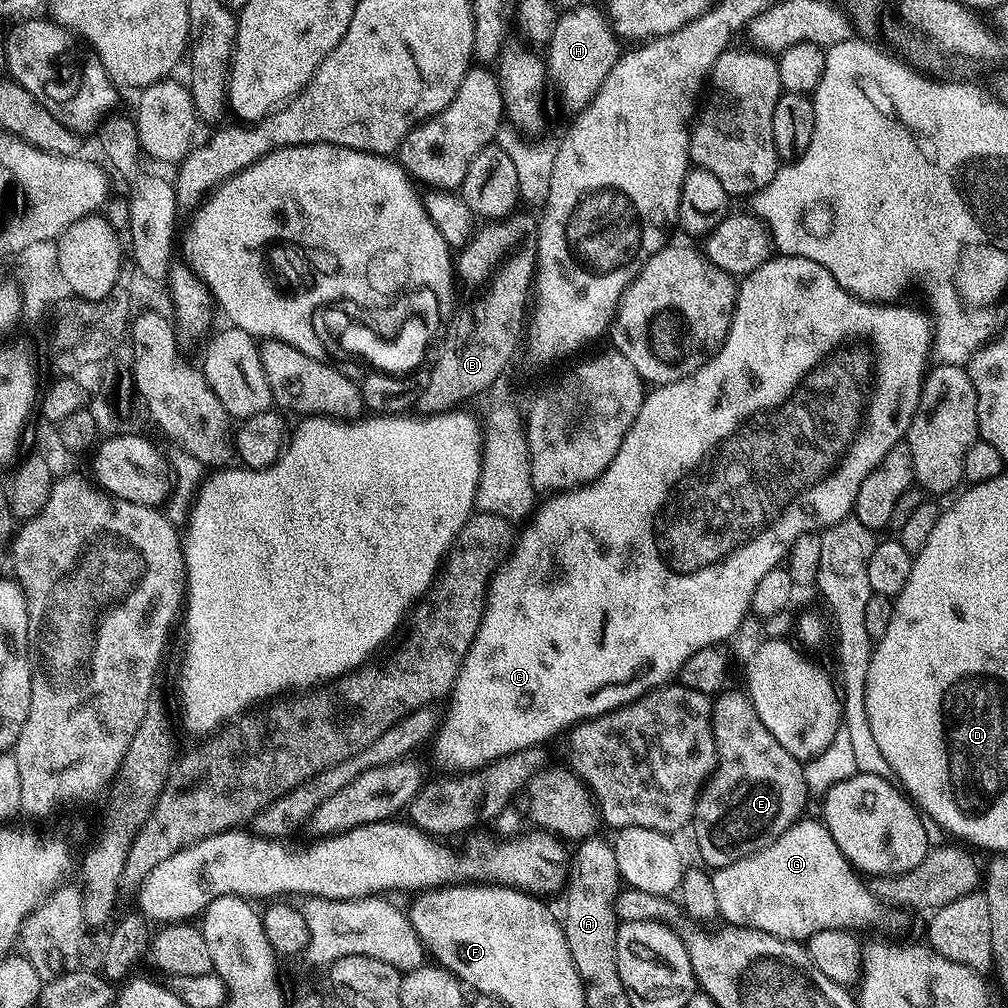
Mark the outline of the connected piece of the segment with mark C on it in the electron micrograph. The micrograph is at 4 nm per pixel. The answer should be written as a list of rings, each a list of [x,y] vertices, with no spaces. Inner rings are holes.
[[[773,255],[765,264],[758,266],[739,281],[736,289],[736,309],[732,315],[732,325],[723,346],[715,354],[709,356],[706,363],[698,371],[693,372],[691,376],[682,378],[673,384],[661,384],[653,387],[645,395],[642,406],[638,410],[638,416],[634,418],[634,422],[628,428],[628,433],[622,438],[622,446],[618,446],[618,454],[614,454],[610,466],[606,466],[606,470],[601,472],[600,477],[597,480],[589,481],[588,484],[581,484],[579,487],[549,495],[548,501],[545,504],[543,501],[533,511],[530,519],[523,525],[525,528],[521,532],[519,529],[514,540],[514,547],[509,551],[500,567],[497,568],[495,576],[492,577],[488,585],[484,613],[480,619],[480,624],[476,627],[476,635],[472,638],[470,650],[464,656],[460,673],[456,675],[456,682],[452,686],[450,699],[447,701],[447,704],[449,703],[448,713],[442,716],[436,729],[434,737],[436,760],[438,763],[444,764],[445,773],[475,772],[476,769],[484,768],[487,764],[493,764],[495,760],[511,752],[520,752],[523,748],[543,745],[548,742],[544,740],[558,735],[559,732],[561,734],[567,733],[573,726],[585,720],[592,720],[595,716],[612,712],[615,708],[621,708],[623,704],[629,704],[630,701],[637,700],[647,692],[667,685],[669,683],[667,680],[671,676],[673,679],[679,673],[680,667],[686,662],[686,658],[690,658],[690,654],[702,650],[702,646],[719,644],[736,635],[736,628],[742,623],[744,616],[749,615],[754,588],[761,581],[762,576],[769,573],[770,570],[774,570],[781,563],[782,560],[780,559],[783,556],[785,559],[789,555],[792,544],[800,535],[813,533],[815,530],[823,530],[838,523],[839,520],[849,519],[850,513],[856,507],[858,486],[862,486],[862,478],[866,478],[866,474],[870,474],[870,470],[874,470],[874,466],[878,466],[878,462],[882,462],[882,458],[886,458],[886,450],[890,450],[890,446],[901,443],[908,435],[910,422],[916,417],[920,408],[920,388],[924,384],[926,375],[924,363],[930,360],[934,332],[930,327],[929,317],[923,311],[920,313],[916,308],[899,308],[900,306],[896,302],[869,304],[867,300],[859,300],[853,293],[847,292],[844,288],[838,288],[835,280],[829,276],[826,269],[818,266],[818,262],[801,256]]]

